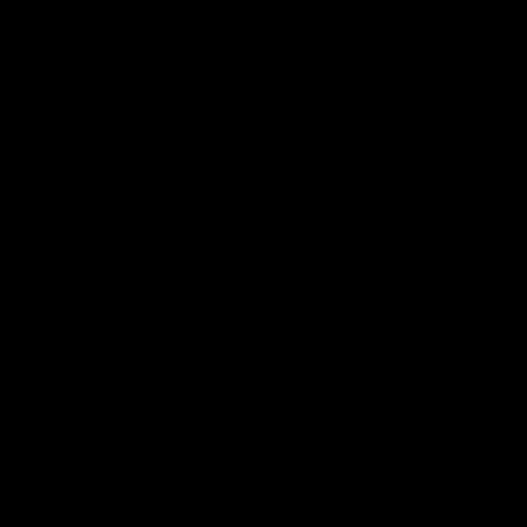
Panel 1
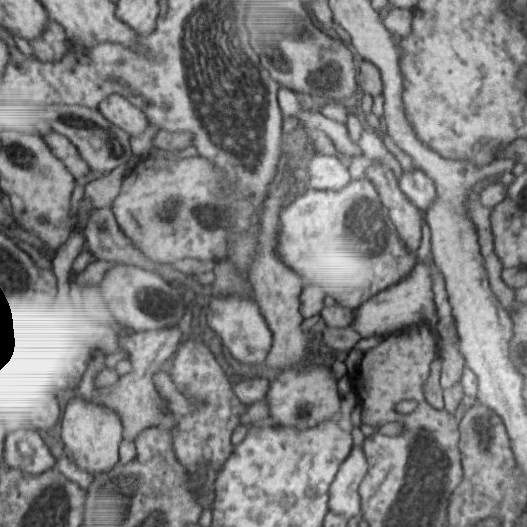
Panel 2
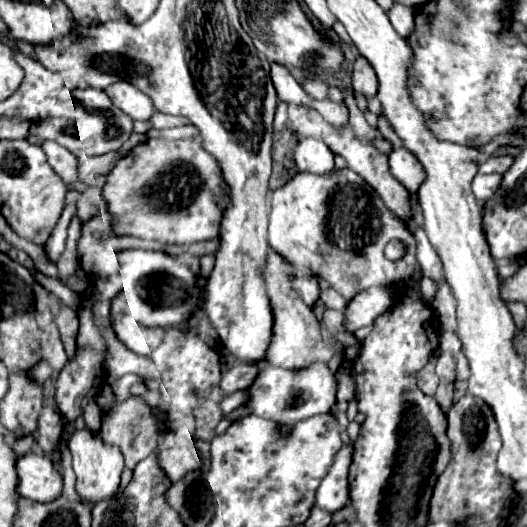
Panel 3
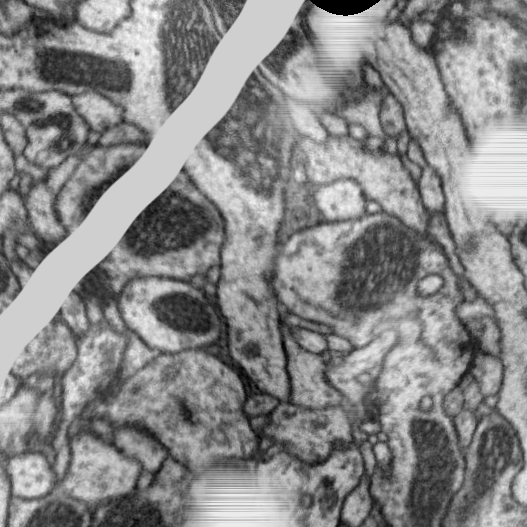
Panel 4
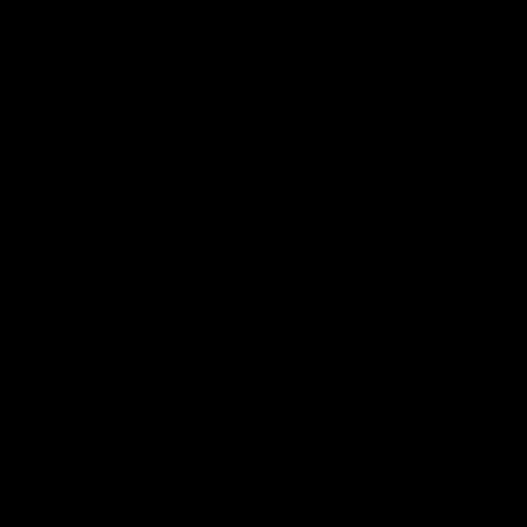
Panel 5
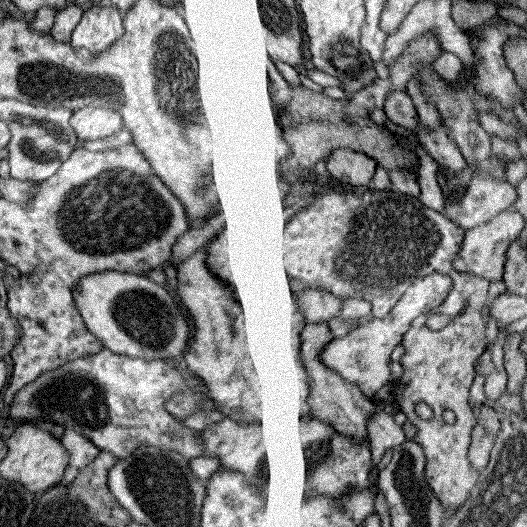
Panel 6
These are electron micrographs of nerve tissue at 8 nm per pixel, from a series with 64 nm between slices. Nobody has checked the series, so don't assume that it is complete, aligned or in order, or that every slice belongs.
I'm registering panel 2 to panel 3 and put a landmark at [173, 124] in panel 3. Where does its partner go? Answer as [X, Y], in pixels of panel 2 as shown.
[168, 145]

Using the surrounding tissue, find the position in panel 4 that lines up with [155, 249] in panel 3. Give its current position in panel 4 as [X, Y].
[161, 276]

